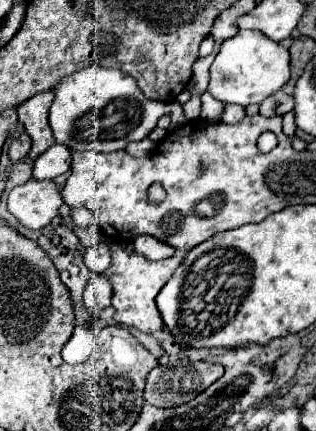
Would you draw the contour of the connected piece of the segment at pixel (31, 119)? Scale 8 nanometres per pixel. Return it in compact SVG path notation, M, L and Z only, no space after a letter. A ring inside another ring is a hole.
M47 90L47 92L37 94L31 100L25 100L23 104L17 106L19 122L23 122L27 134L33 140L33 148L31 148L31 154L27 156L27 160L37 158L49 146L55 144L53 132L51 132L49 122L47 122L47 116L49 116L49 108L53 104L53 98L55 98L55 92L53 90Z

